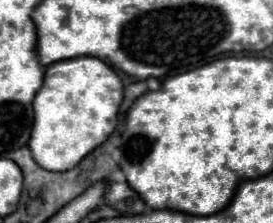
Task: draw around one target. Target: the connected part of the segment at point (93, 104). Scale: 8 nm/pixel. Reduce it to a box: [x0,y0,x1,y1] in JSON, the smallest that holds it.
[29,56,121,172]

